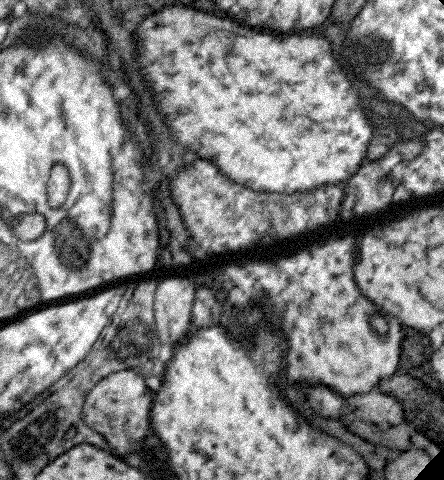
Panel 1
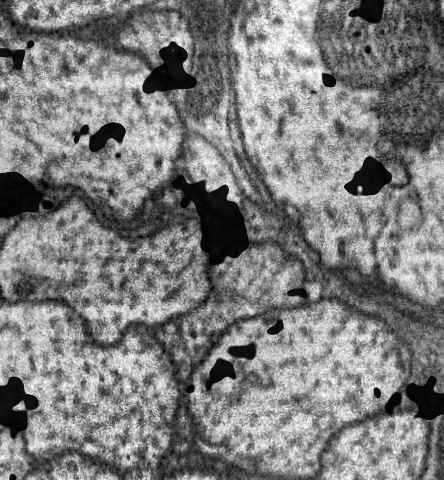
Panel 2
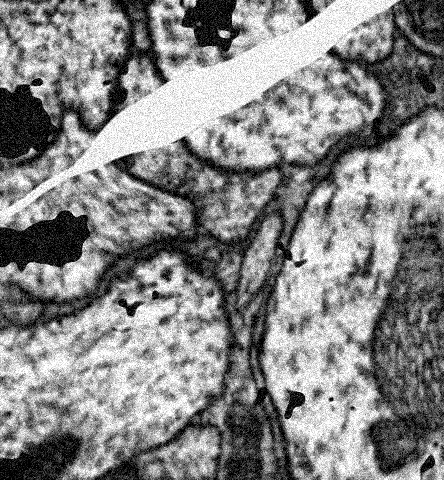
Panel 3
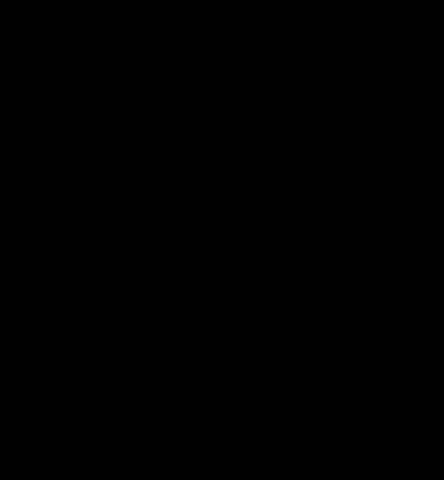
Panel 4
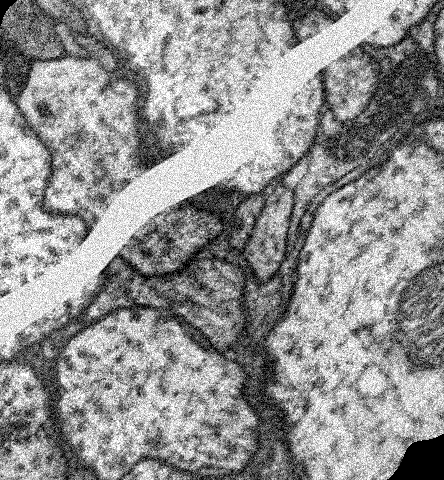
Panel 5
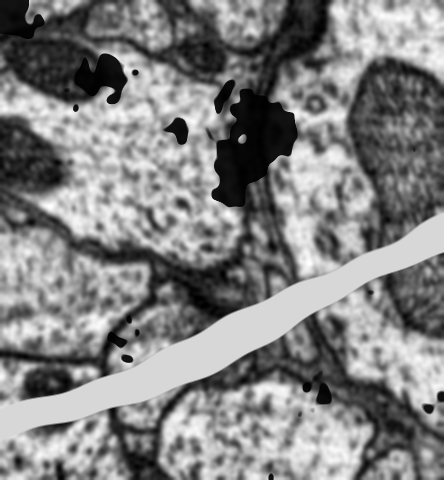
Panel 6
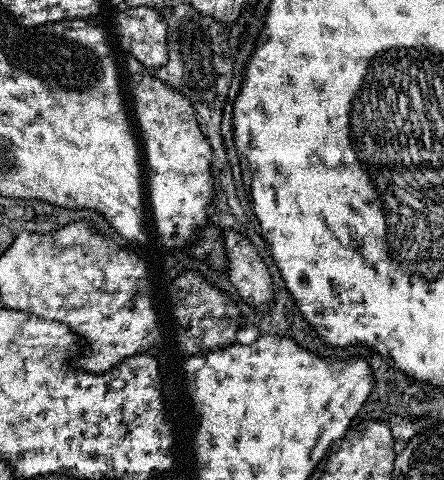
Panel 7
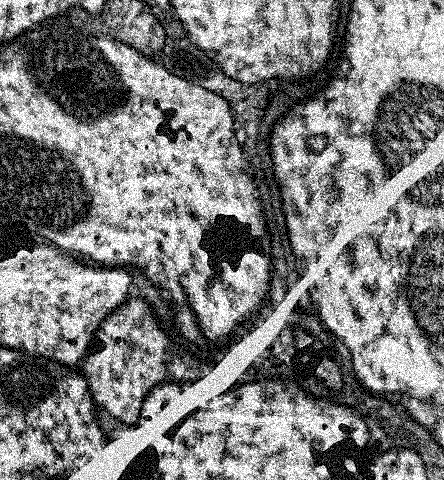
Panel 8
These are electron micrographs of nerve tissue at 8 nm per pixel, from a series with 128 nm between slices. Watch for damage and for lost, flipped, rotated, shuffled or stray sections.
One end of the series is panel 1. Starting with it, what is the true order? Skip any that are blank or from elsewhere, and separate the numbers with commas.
1, 2, 5, 3, 7, 6, 8

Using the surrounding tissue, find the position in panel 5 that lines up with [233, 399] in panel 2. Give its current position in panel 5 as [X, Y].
[119, 361]

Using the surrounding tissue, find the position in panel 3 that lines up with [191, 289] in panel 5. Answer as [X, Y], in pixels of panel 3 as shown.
[229, 210]

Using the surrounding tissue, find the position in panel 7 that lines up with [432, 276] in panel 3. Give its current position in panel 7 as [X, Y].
[424, 195]

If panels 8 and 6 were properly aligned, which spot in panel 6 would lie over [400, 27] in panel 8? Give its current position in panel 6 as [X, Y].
[390, 27]

